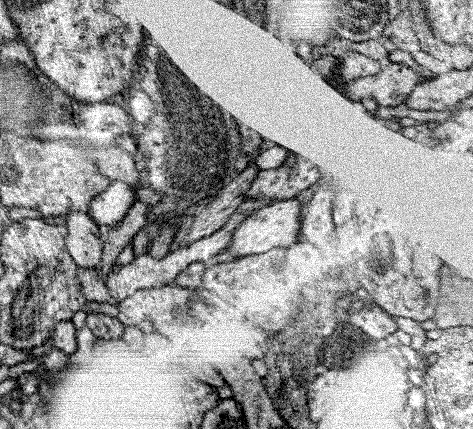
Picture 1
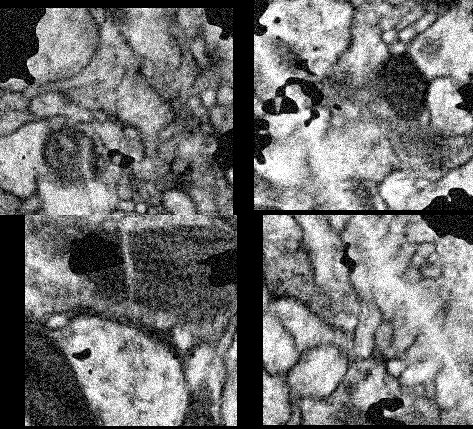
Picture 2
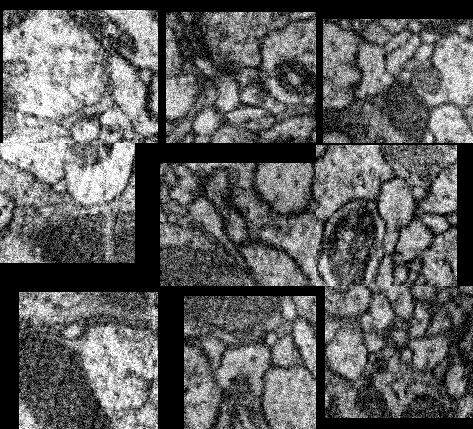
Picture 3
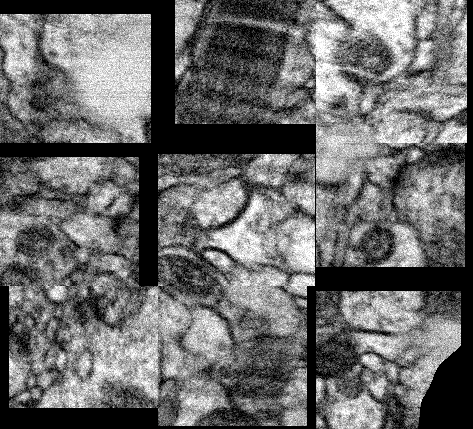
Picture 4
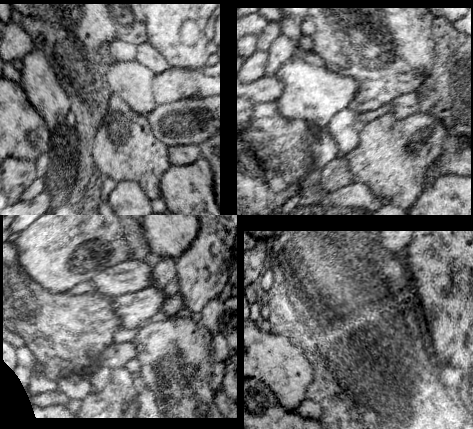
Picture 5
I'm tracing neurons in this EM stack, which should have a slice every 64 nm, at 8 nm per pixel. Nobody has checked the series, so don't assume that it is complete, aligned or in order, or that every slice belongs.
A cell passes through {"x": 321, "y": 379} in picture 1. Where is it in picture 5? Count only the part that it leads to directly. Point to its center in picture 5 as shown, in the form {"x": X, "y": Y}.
{"x": 46, "y": 89}

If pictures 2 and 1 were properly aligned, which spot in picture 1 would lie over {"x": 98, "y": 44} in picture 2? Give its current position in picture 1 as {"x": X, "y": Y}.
{"x": 454, "y": 47}

